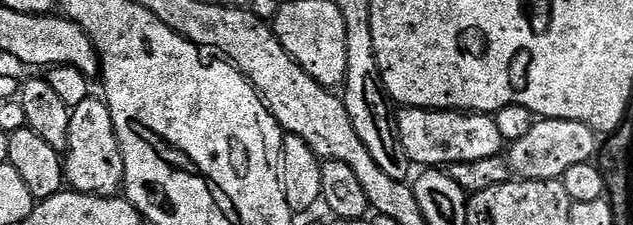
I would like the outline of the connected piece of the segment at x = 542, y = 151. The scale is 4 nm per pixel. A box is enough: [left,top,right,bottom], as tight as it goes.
[508,119,599,180]

